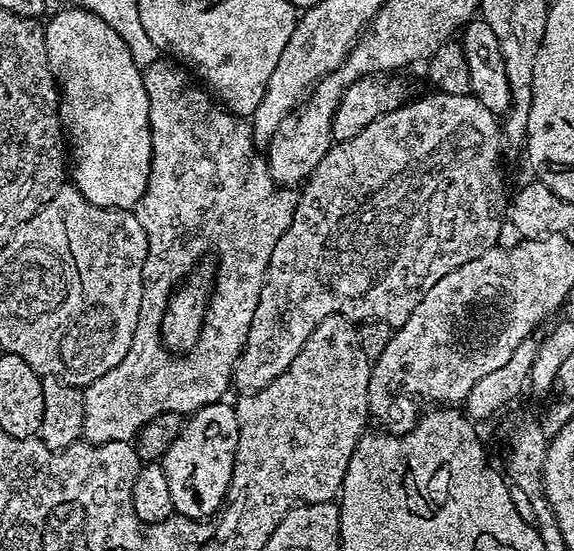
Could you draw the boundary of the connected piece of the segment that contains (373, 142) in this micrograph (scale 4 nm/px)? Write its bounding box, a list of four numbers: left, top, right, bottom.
[232,92,506,394]

